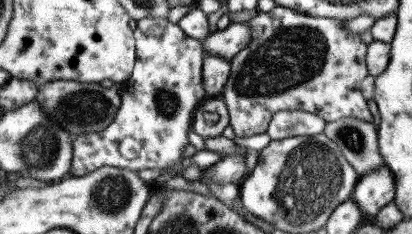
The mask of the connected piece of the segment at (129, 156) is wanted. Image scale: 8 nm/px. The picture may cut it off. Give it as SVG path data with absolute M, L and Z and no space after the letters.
M146 17L132 23L135 40L135 56L130 76L123 83L120 92L120 105L112 121L97 132L78 134L72 140L71 163L68 176L82 176L102 166L140 169L169 170L178 159L182 148L188 144L187 133L191 130L194 108L206 98L202 88L201 66L203 47L196 39L184 35L178 26L167 19Z

